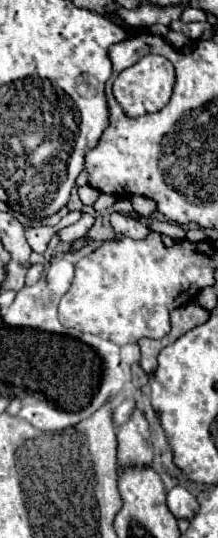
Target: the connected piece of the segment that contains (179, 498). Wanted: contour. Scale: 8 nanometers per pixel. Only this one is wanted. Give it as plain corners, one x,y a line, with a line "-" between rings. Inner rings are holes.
173,487
167,493
167,505
177,519
191,519
199,509
197,499
185,487

